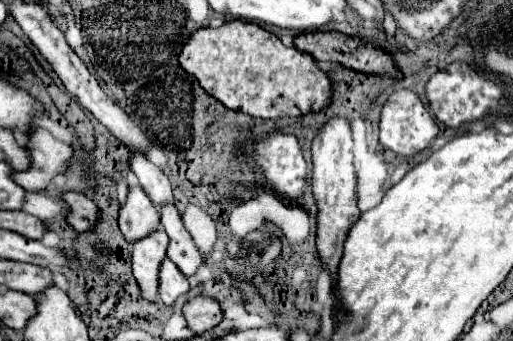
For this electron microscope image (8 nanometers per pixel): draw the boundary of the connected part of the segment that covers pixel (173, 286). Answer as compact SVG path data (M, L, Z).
M170 259L162 261L162 271L158 273L158 295L160 301L166 305L174 305L174 301L186 293L188 287L188 279L178 271L178 267L174 267L174 263Z

